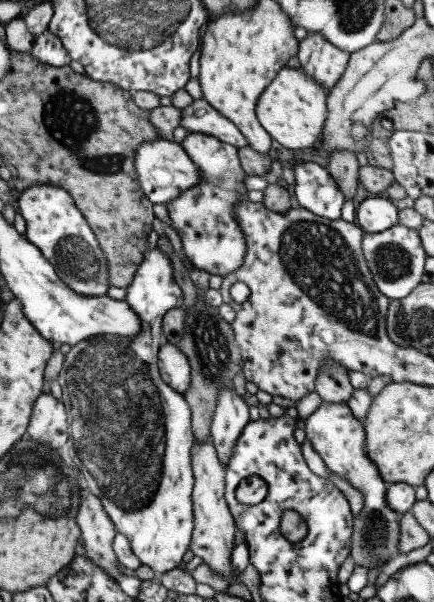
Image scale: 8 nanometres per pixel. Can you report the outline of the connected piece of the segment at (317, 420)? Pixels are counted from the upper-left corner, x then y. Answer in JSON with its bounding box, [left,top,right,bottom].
[303,401,400,571]

